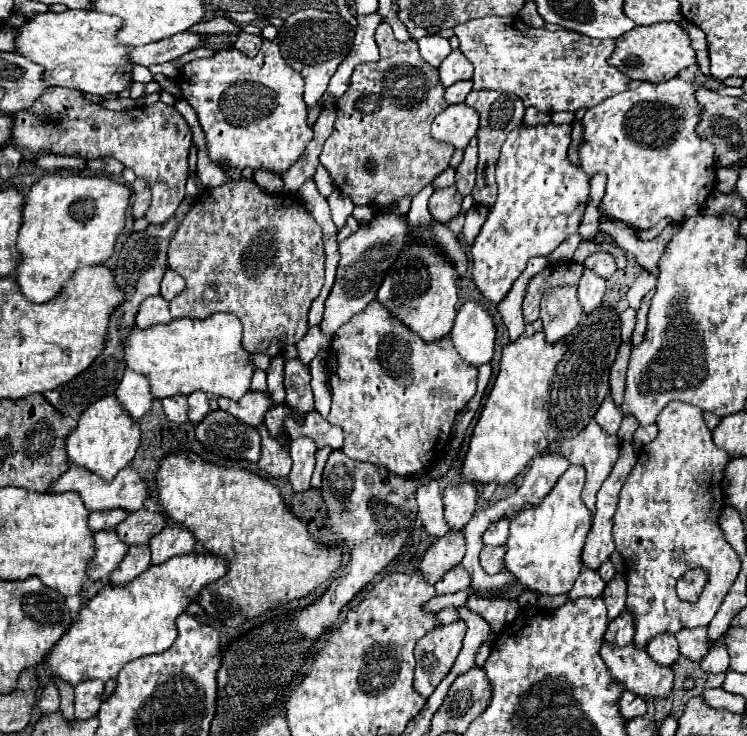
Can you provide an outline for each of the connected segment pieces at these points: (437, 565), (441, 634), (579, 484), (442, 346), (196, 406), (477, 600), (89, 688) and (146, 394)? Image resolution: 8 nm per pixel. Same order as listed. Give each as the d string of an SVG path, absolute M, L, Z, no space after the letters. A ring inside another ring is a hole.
M448 532L446 536L438 538L424 554L422 562L420 562L420 572L424 574L424 580L428 584L436 584L442 574L450 568L454 568L456 564L460 564L462 556L466 552L464 546L464 532Z
M456 620L452 624L442 624L428 632L416 642L416 678L414 688L428 698L440 680L450 672L460 648L462 636L466 634L466 622Z
M570 466L538 506L520 510L510 520L510 536L506 542L506 568L518 578L524 588L540 594L566 594L582 570L582 546L592 526L592 514L584 506L580 494L584 488L586 470Z
M378 300L368 304L366 310L336 330L330 344L328 366L332 388L332 410L328 414L328 422L344 430L342 452L352 460L384 466L402 477L430 468L442 458L444 453L440 452L451 438L450 428L456 414L476 392L476 366L470 366L456 354L450 336L434 344L426 344Z
M196 390L196 392L192 392L190 396L188 396L188 420L192 422L192 424L198 424L208 412L210 412L210 404L208 404L208 396L204 394L204 392L200 392L200 390Z
M470 594L466 600L466 606L472 612L476 612L478 616L482 616L496 634L500 630L504 630L520 610L516 598L492 598L490 600L490 598L482 598L478 594Z
M88 680L74 688L76 720L90 720L98 714L98 708L102 704L102 692L104 692L104 682L100 680Z
M130 368L124 370L124 376L114 392L118 404L134 418L138 420L140 416L144 416L150 406L152 406L152 394L150 394L150 386L148 380L142 374L132 372Z

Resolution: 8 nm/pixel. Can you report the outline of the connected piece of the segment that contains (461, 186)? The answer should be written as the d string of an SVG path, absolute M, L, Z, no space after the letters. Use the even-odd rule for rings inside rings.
M472 138L468 148L464 150L464 160L456 168L456 188L462 196L470 194L474 188L476 164L478 164L478 148L476 148L476 138Z

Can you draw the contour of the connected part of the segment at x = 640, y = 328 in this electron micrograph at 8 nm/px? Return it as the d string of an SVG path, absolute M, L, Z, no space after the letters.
M638 312L638 320L636 320L636 328L634 328L634 334L632 334L632 344L638 346L642 342L642 336L644 336L644 330L646 330L646 312Z

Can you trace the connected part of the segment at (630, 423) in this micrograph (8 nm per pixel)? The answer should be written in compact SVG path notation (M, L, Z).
M622 420L622 426L620 426L620 430L618 430L620 442L622 442L622 444L624 444L624 442L632 442L632 434L634 434L636 428L638 428L636 420Z

